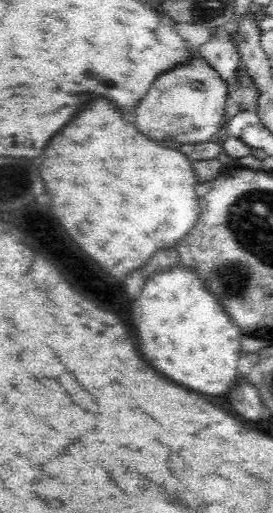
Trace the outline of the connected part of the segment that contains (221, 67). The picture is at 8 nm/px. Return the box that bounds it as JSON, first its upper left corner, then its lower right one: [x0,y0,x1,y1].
[197,25,242,81]

